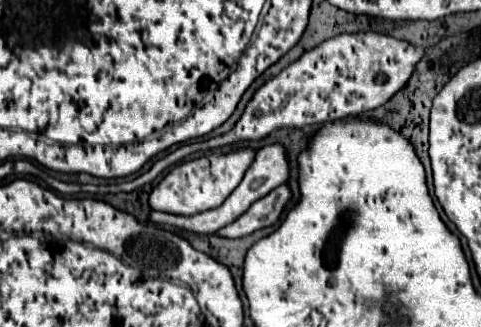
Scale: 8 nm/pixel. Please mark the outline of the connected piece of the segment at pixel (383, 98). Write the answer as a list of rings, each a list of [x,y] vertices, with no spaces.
[[[351,33],[327,39],[315,49],[303,53],[291,65],[287,65],[277,77],[261,85],[231,131],[207,141],[181,145],[177,151],[155,161],[153,169],[143,173],[141,187],[145,183],[151,183],[159,173],[163,173],[165,169],[179,163],[191,153],[223,147],[229,143],[257,141],[279,127],[327,123],[381,107],[407,83],[419,57],[423,57],[421,49],[415,49],[411,43],[393,39],[383,33]]]

